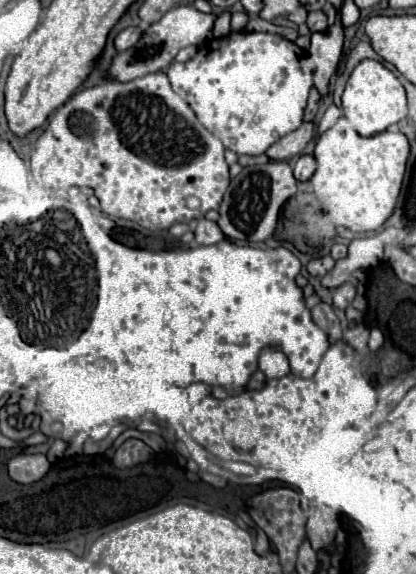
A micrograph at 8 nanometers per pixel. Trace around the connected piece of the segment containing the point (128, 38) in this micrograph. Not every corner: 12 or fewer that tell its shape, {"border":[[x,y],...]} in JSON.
{"border":[[138,26],[122,30],[114,44],[116,50],[128,50],[142,38]]}

